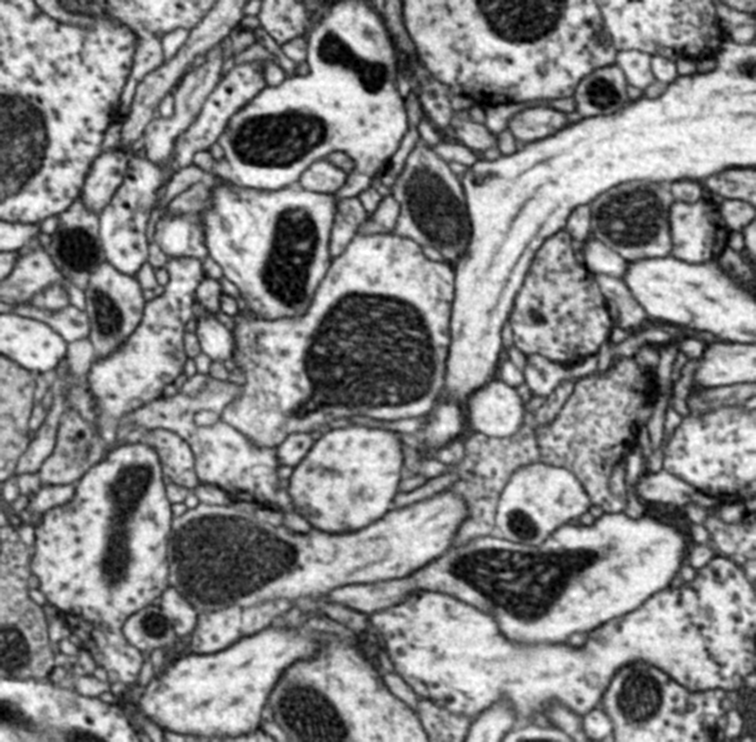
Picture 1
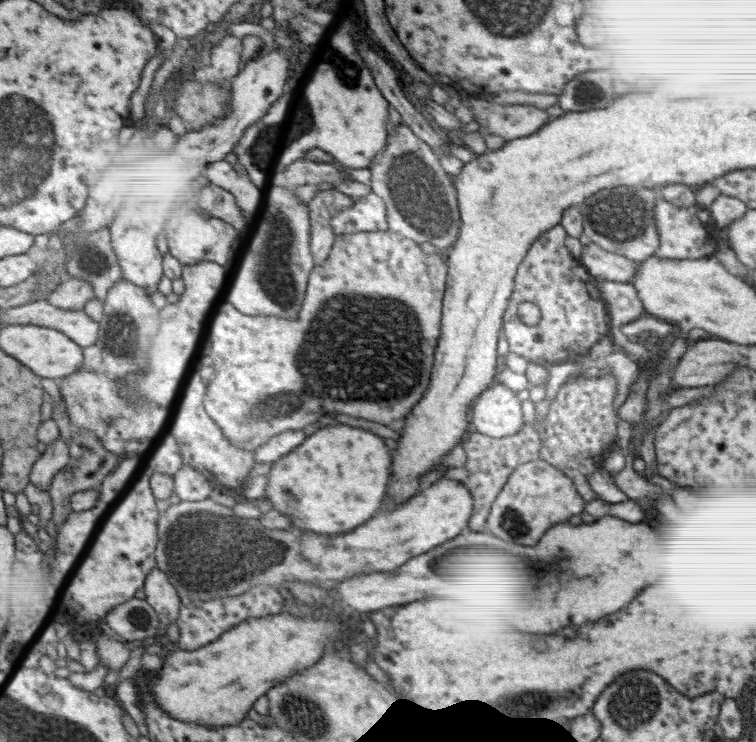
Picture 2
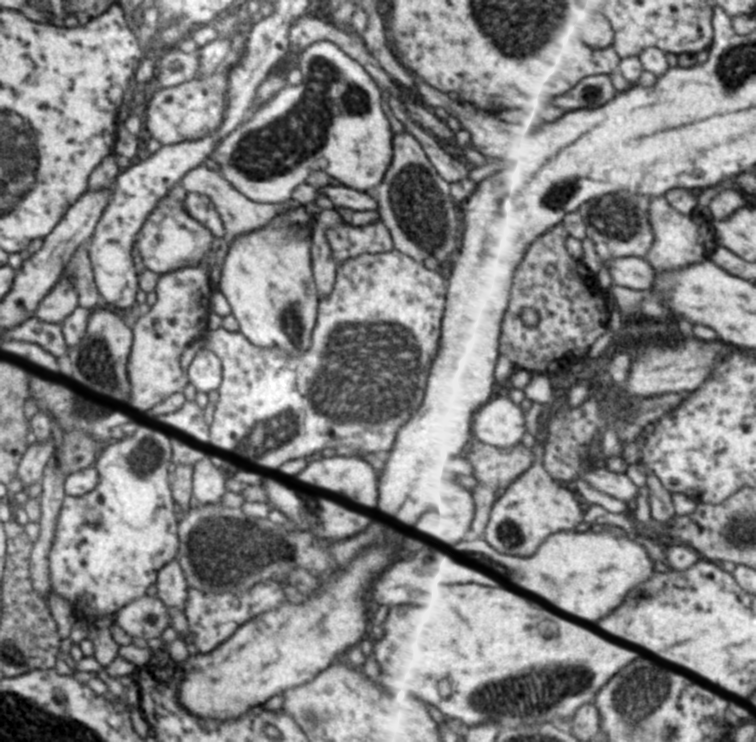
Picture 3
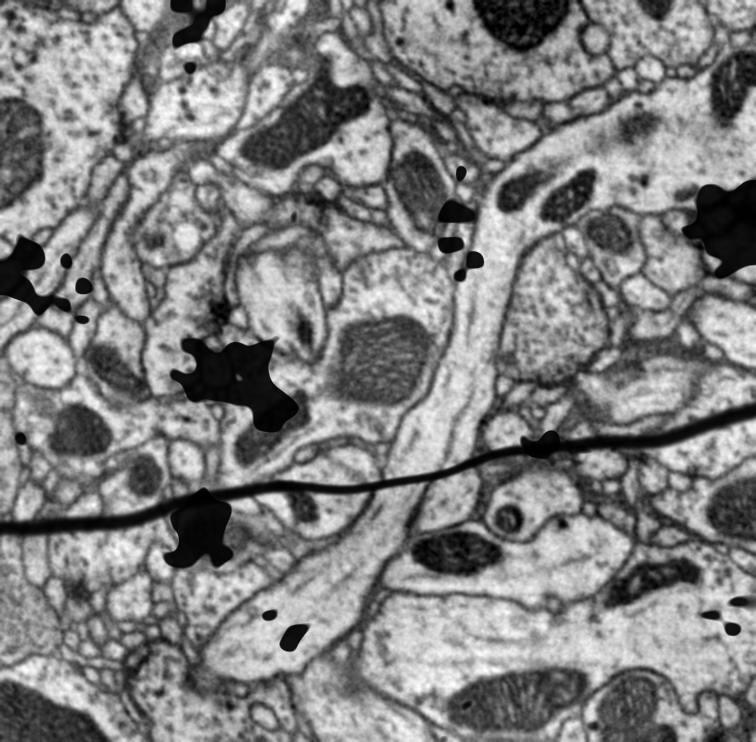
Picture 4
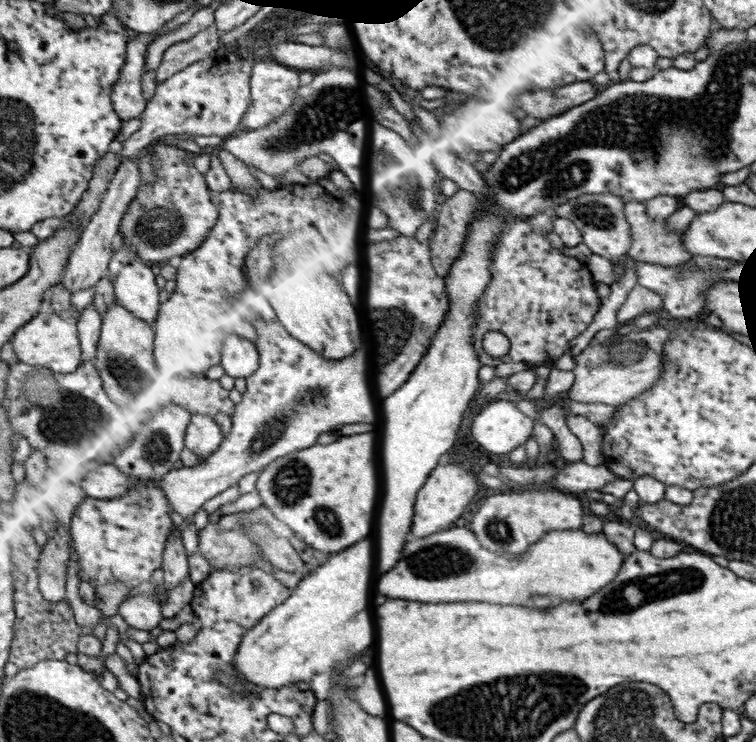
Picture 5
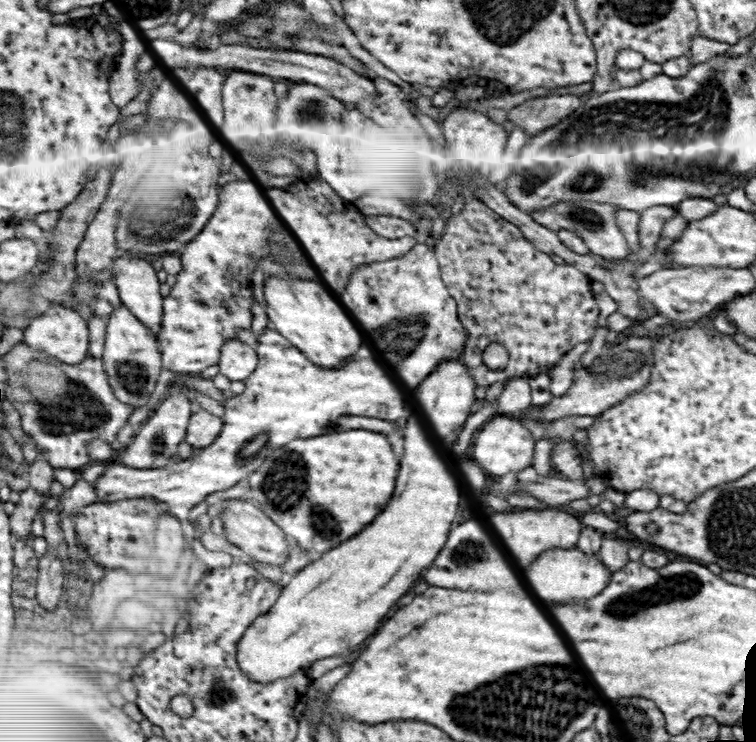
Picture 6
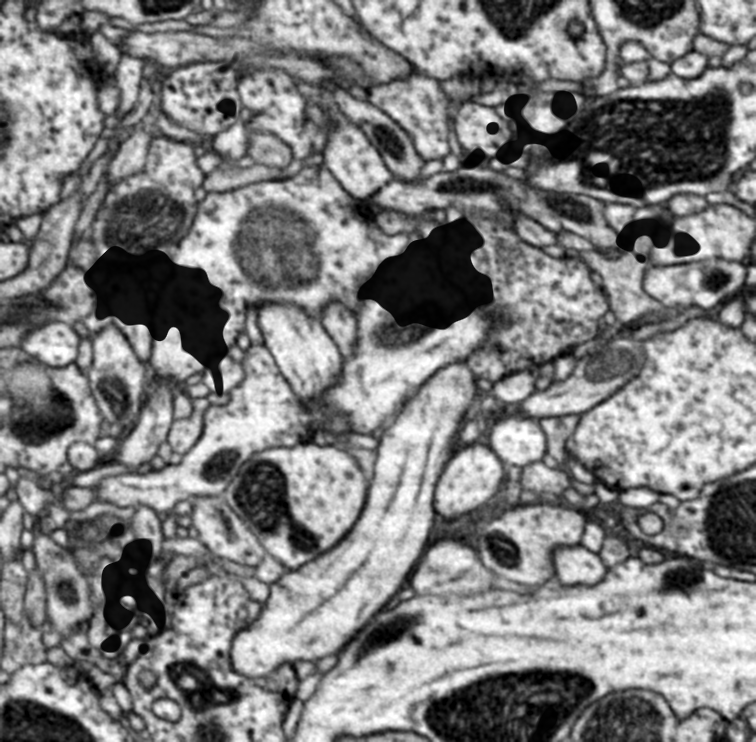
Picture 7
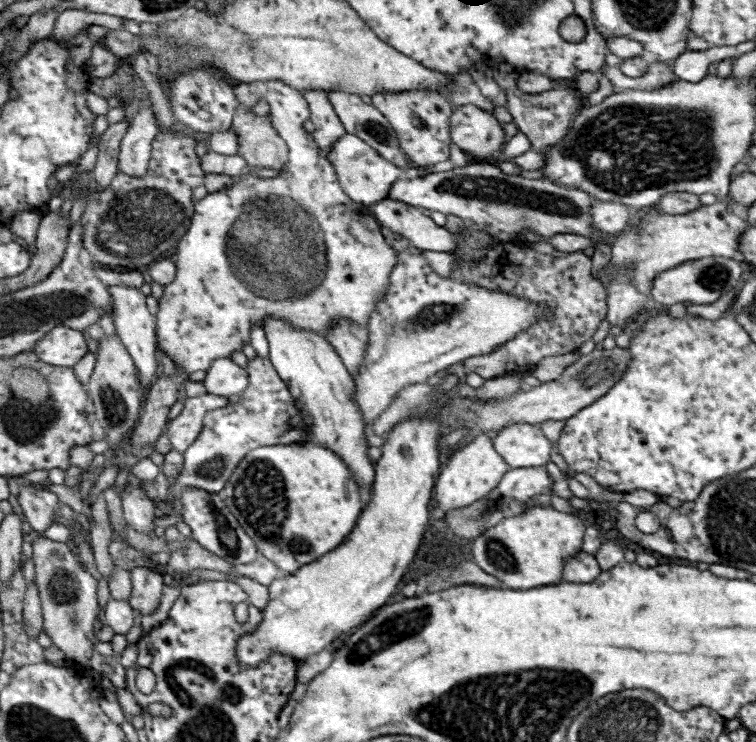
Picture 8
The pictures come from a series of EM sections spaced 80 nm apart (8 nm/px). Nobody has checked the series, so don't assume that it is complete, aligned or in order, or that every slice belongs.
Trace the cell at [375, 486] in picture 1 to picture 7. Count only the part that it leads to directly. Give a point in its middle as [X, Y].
[301, 501]

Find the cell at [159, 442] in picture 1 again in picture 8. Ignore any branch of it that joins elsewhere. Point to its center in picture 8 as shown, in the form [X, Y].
[188, 426]

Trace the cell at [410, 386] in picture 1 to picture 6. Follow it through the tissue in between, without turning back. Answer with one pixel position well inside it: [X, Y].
[397, 328]

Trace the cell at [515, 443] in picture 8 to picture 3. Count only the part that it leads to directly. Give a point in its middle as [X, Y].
[501, 423]

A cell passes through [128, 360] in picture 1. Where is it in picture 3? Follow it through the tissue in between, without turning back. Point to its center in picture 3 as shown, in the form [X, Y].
[184, 298]

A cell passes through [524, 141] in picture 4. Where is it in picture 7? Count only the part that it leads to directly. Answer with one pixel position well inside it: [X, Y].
[480, 131]

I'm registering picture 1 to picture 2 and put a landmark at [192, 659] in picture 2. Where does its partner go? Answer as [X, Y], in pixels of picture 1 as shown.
[201, 664]

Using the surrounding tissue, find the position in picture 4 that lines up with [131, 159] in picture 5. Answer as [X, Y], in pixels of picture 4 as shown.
[128, 166]

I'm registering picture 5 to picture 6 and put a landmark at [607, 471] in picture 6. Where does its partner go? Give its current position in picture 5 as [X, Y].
[607, 461]

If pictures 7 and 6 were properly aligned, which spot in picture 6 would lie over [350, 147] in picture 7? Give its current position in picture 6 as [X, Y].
[346, 152]

